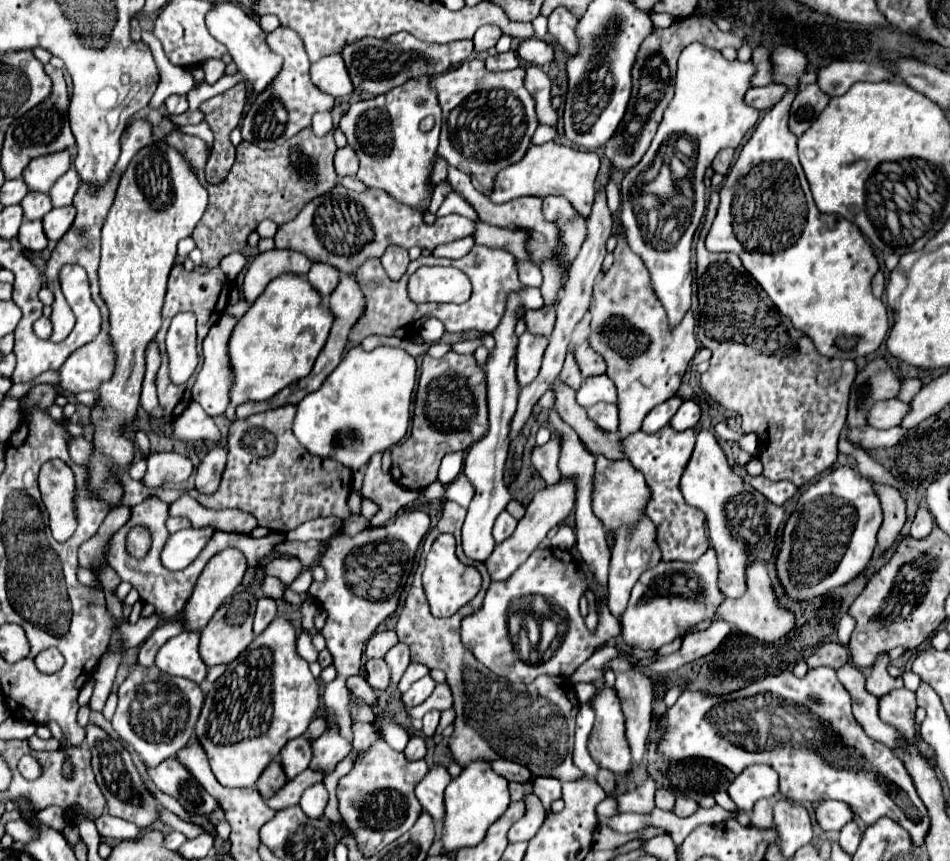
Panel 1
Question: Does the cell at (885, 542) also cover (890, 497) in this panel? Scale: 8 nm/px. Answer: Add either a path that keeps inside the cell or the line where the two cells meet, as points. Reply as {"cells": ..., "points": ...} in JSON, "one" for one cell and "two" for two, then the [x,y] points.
{"cells":"one","points":[[889,520]]}

